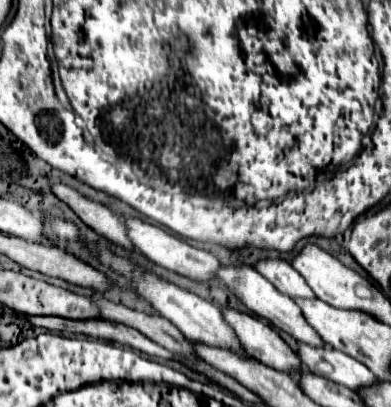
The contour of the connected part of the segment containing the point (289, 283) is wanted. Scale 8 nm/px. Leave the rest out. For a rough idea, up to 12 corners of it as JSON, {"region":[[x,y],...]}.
{"region":[[286,261],[254,265],[280,293],[314,299],[304,277]]}

